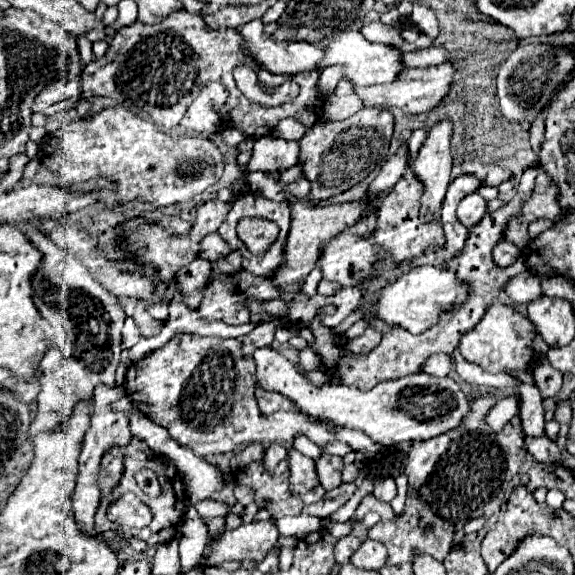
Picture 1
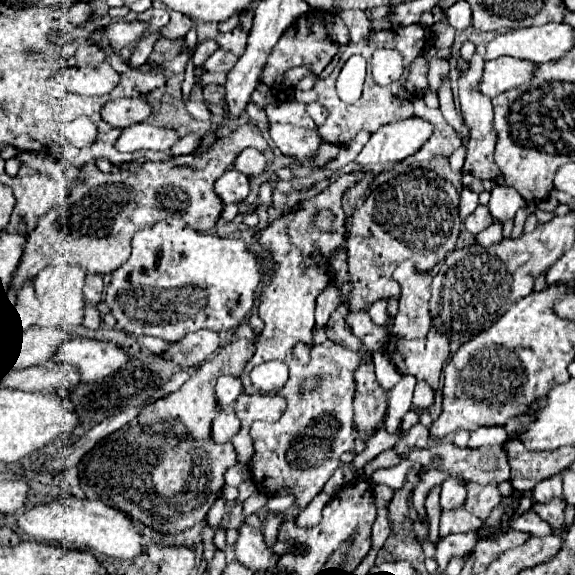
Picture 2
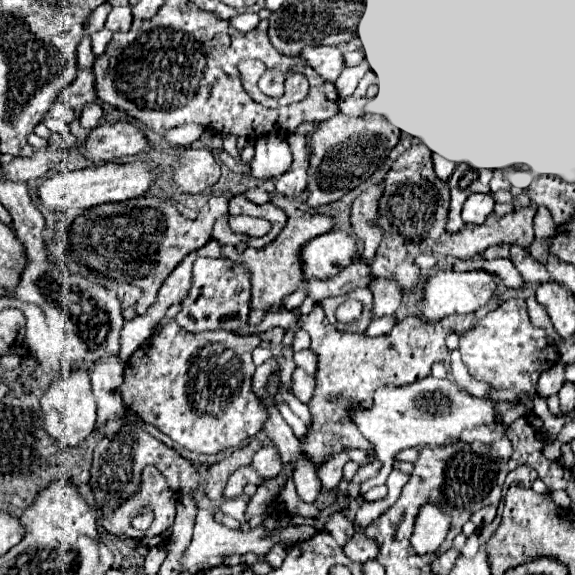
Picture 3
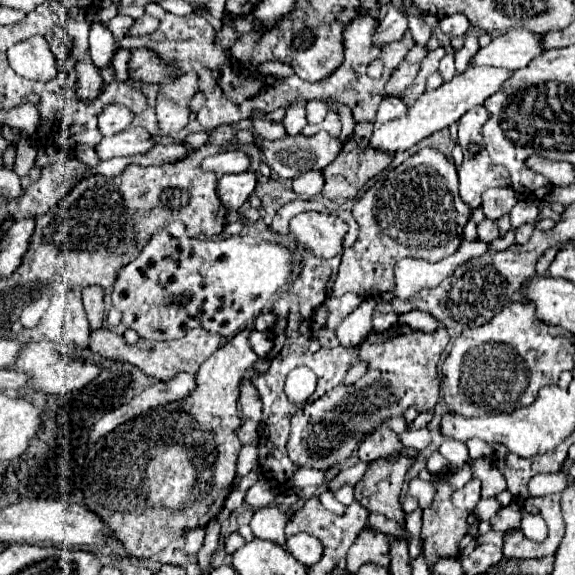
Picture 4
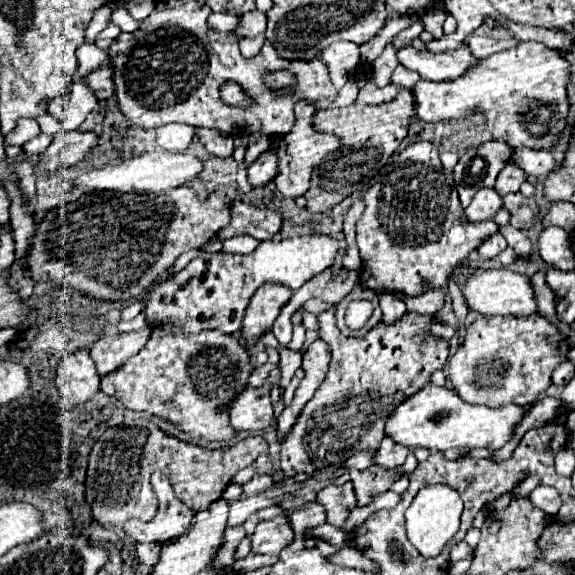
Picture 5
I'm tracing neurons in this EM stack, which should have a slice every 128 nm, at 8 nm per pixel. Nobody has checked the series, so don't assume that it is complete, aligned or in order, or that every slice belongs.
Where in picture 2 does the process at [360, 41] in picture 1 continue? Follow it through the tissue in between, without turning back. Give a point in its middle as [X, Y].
[551, 42]

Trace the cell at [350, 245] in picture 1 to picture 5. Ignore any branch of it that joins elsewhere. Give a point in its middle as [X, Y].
[213, 293]

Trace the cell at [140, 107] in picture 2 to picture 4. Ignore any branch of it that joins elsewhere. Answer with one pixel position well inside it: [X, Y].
[115, 118]

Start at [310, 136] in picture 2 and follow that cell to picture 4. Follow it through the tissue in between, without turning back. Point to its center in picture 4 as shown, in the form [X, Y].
[270, 131]

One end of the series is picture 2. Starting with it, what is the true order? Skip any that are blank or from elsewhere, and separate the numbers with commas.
2, 4, 5, 3, 1

